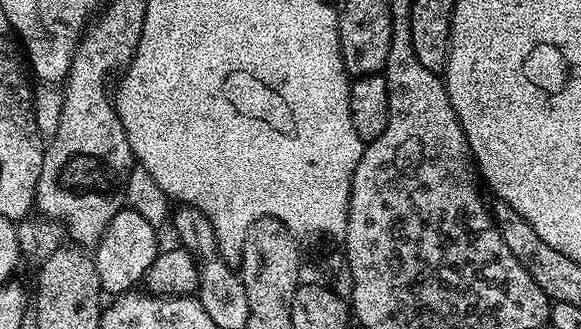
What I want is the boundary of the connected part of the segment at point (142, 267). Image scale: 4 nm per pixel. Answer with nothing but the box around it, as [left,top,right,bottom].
[92,209,159,296]

